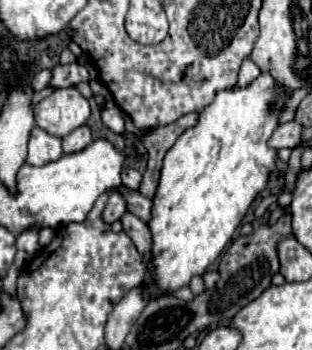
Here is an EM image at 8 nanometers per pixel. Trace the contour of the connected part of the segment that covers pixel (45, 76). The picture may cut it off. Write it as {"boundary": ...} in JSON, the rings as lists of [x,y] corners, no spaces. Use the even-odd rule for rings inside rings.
{"boundary":[[[44,69],[44,71],[38,71],[38,73],[32,77],[30,87],[32,87],[32,91],[40,91],[40,89],[44,89],[44,87],[48,85],[48,81],[50,81],[50,71]]]}

